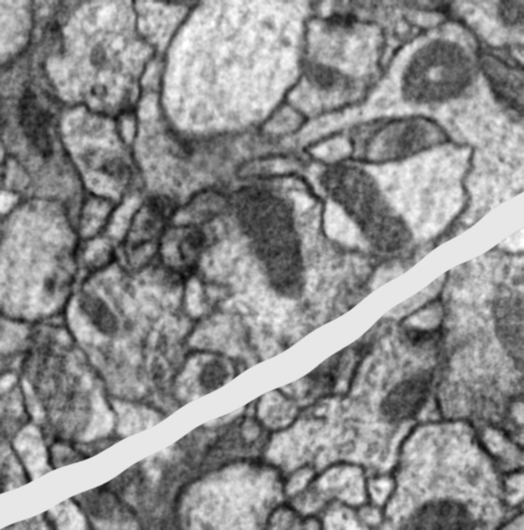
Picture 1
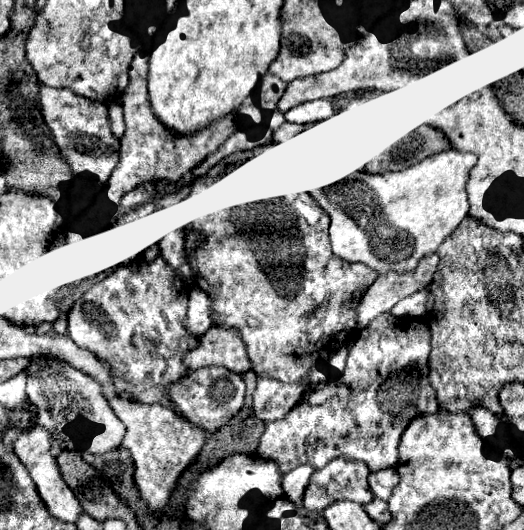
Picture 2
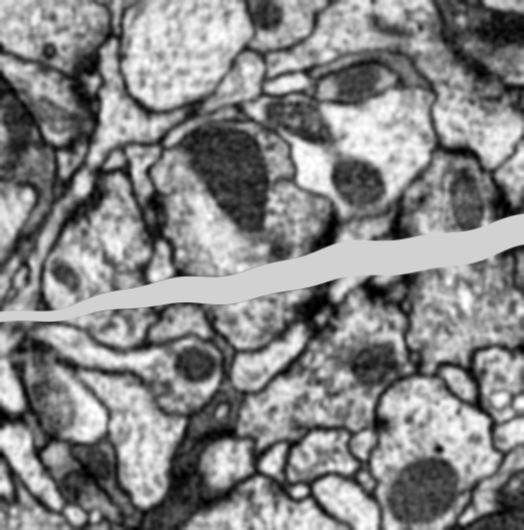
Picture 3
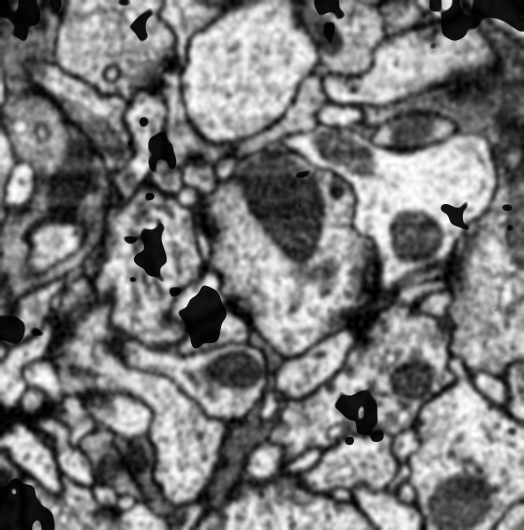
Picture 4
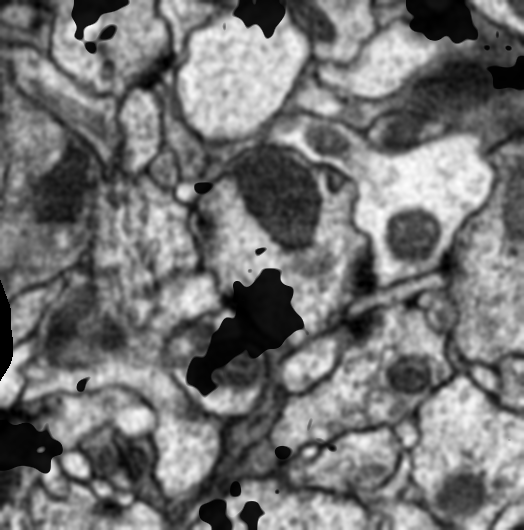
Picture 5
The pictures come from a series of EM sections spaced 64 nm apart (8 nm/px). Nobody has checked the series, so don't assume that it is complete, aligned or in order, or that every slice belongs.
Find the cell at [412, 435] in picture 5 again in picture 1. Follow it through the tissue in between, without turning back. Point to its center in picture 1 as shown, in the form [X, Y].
[380, 489]

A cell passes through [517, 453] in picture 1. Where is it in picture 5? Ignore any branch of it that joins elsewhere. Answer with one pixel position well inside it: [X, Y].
[485, 377]

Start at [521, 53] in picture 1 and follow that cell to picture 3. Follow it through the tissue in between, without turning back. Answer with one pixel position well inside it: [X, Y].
[519, 2]

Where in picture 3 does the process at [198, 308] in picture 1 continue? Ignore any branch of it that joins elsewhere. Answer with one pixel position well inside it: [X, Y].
[159, 270]

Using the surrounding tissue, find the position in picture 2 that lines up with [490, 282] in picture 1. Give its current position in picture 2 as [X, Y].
[482, 262]

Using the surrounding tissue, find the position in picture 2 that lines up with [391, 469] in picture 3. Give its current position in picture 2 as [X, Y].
[410, 506]

